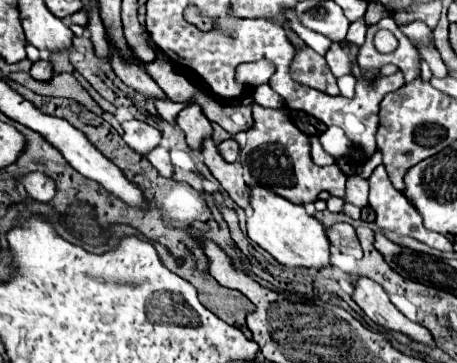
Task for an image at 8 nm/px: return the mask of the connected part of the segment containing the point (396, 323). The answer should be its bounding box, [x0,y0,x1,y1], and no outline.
[354,278,434,346]

